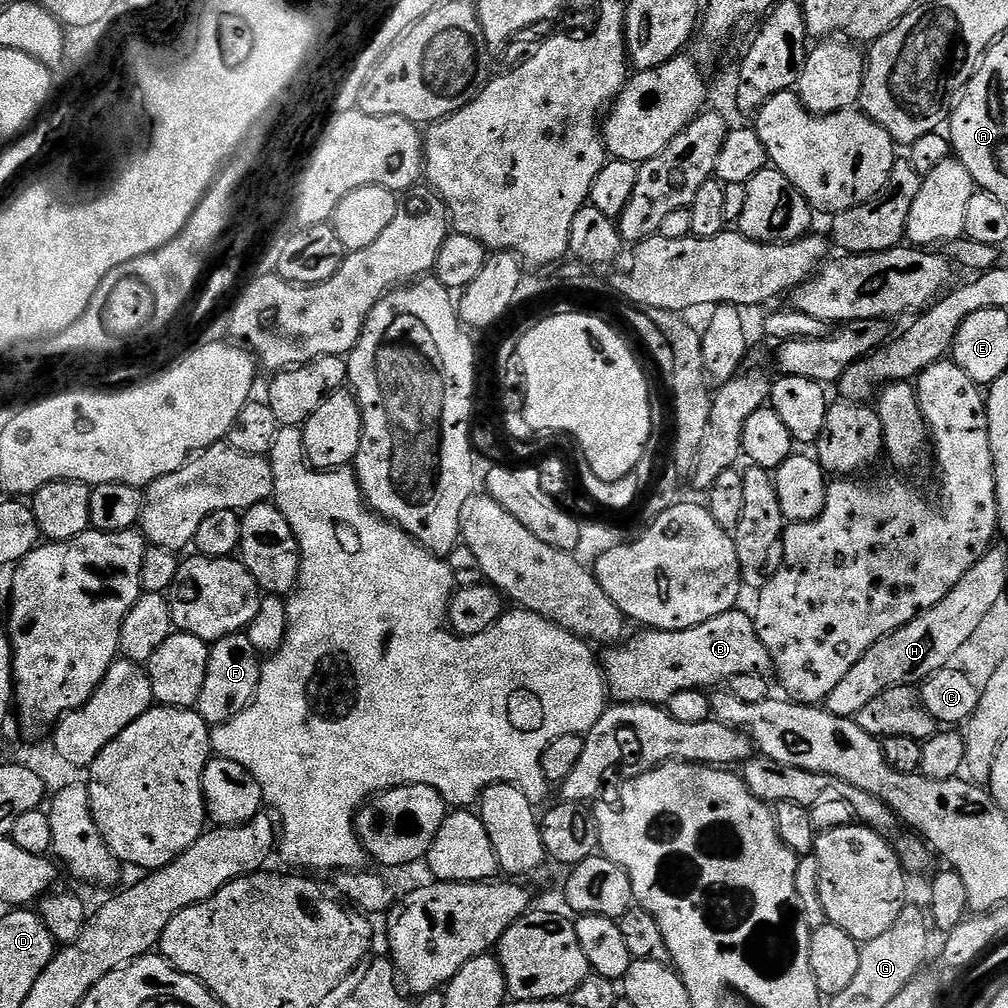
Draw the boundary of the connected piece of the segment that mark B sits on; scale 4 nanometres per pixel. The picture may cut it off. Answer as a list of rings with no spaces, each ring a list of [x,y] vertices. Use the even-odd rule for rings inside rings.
[[[733,610],[726,614],[718,614],[718,618],[710,618],[710,622],[702,622],[698,626],[690,626],[690,630],[667,632],[666,630],[640,630],[637,636],[629,635],[623,642],[609,647],[602,656],[604,678],[608,682],[608,694],[613,701],[621,704],[658,704],[667,705],[674,694],[682,690],[699,688],[712,690],[732,680],[738,674],[758,674],[768,676],[772,672],[772,659],[762,646],[762,638],[758,638],[756,621],[741,610]]]

